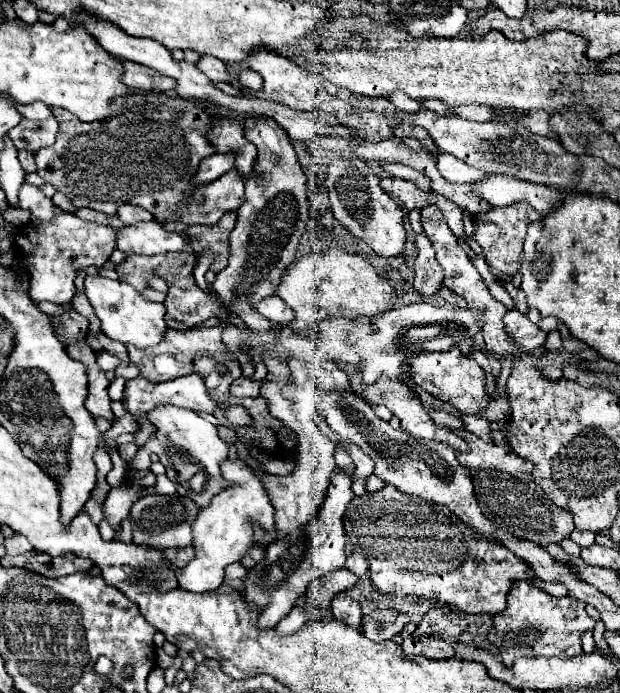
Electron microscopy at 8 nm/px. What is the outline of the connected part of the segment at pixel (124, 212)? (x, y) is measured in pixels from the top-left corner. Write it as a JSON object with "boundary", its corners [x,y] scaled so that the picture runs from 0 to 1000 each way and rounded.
{"boundary":[[[200,296],[190,302],[190,313],[200,325],[213,325],[213,322],[223,322],[223,319],[245,319],[248,310],[232,304],[229,299],[213,299],[213,296]]]}

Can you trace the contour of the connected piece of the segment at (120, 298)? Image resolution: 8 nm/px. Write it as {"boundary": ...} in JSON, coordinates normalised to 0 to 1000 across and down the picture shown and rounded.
{"boundary":[[[139,397],[135,405],[135,423],[152,443],[155,457],[165,466],[165,481],[174,483],[184,492],[194,495],[213,495],[219,501],[245,501],[261,492],[268,481],[265,452],[268,443],[261,437],[245,437],[229,429],[226,420],[219,420],[210,408],[174,403],[165,397]]]}

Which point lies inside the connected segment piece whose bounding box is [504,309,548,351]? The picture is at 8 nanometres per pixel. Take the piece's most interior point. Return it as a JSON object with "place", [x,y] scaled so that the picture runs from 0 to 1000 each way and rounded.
{"place":[853,485]}

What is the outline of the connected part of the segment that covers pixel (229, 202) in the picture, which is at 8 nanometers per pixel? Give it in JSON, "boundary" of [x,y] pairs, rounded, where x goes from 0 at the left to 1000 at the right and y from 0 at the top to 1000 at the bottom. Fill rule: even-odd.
{"boundary":[[[374,244],[355,258],[316,270],[310,290],[303,296],[294,296],[294,313],[290,322],[300,325],[345,325],[361,307],[381,304],[394,293],[394,255]],[[329,284],[329,296],[323,296]]]}

